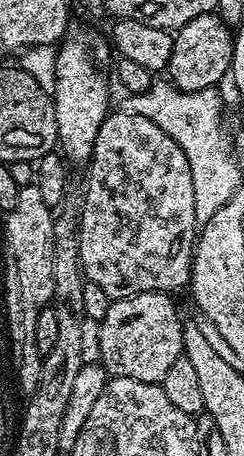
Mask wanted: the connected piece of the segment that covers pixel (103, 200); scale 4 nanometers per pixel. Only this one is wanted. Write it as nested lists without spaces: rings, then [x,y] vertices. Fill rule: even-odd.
[[[112,110],[102,122],[102,130],[98,130],[98,138],[94,138],[94,150],[86,171],[88,171],[88,193],[84,196],[84,205],[78,208],[80,268],[84,272],[85,281],[100,287],[112,301],[147,292],[172,294],[175,293],[175,288],[180,288],[183,284],[185,287],[192,279],[192,257],[196,251],[198,221],[194,214],[194,182],[190,174],[190,162],[186,162],[186,154],[182,154],[178,142],[174,142],[174,138],[170,138],[170,134],[166,134],[166,130],[162,130],[162,126],[154,126],[154,122],[150,122],[150,118],[142,118],[142,114]]]

